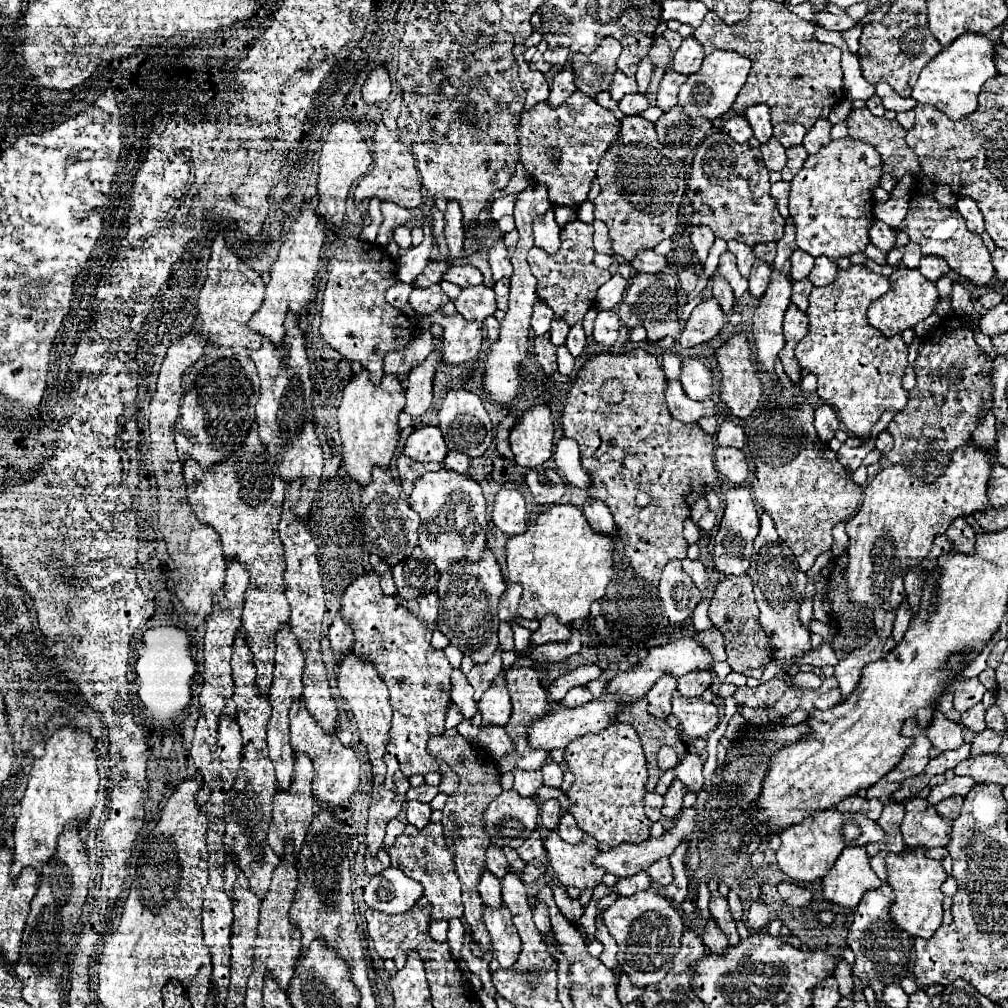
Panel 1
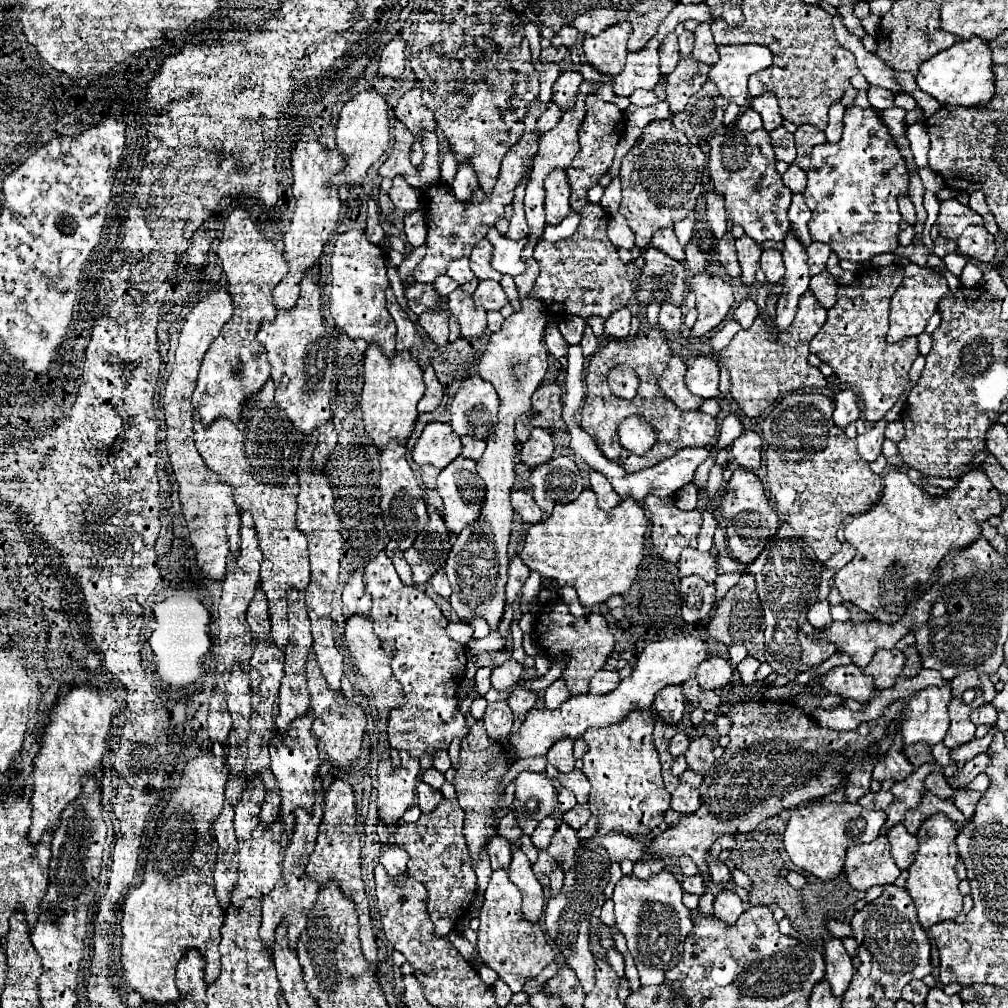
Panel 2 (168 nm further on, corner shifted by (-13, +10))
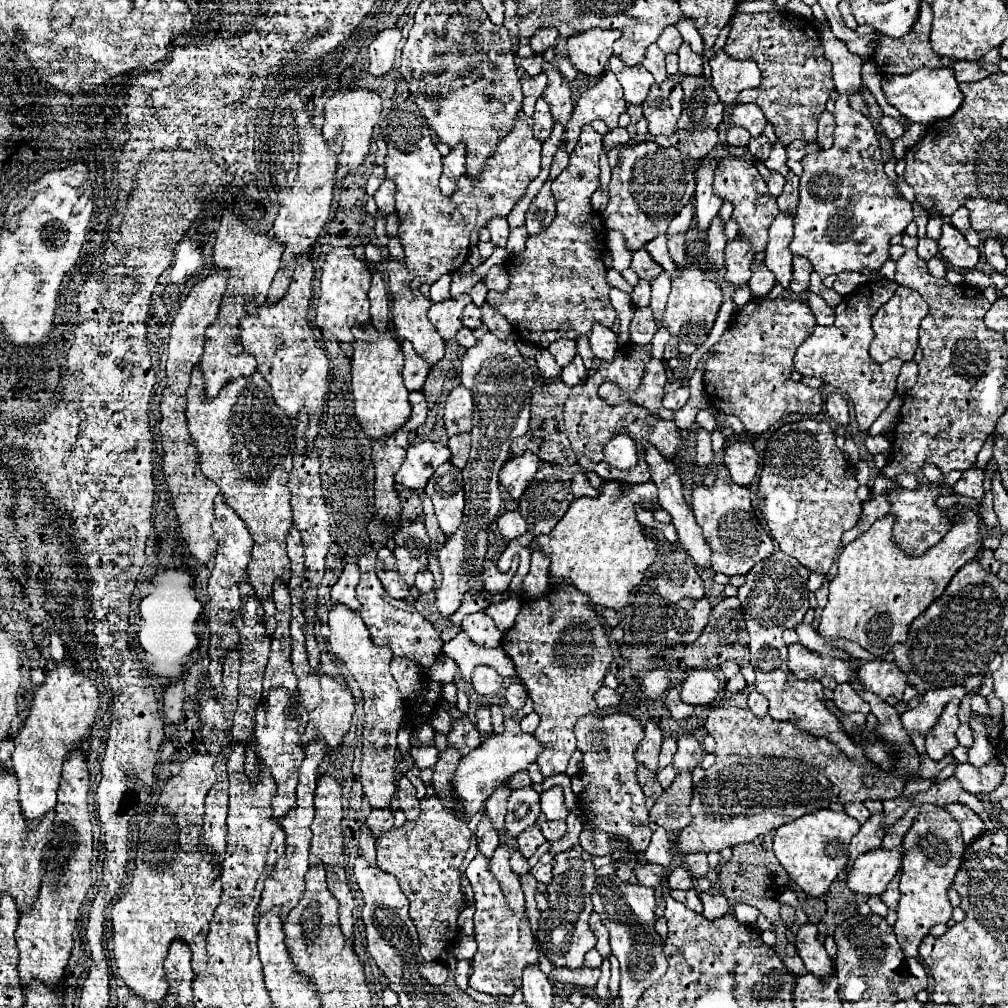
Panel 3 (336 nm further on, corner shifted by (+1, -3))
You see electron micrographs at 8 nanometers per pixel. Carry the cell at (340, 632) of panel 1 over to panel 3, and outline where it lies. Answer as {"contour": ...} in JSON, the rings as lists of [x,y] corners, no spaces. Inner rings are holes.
{"contour":[[[348,563],[340,575],[340,579],[336,581],[336,585],[332,587],[332,601],[334,603],[342,603],[354,611],[360,609],[360,603],[356,599],[356,585],[360,581],[360,569],[356,563]]]}

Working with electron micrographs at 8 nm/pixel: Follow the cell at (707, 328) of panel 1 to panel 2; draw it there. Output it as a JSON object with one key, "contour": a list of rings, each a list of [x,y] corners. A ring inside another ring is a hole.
{"contour":[[[706,272],[696,274],[690,280],[692,292],[696,294],[696,308],[698,308],[698,320],[692,328],[694,336],[704,336],[710,330],[714,330],[732,308],[734,296],[732,286],[728,280],[718,276],[708,276]]]}

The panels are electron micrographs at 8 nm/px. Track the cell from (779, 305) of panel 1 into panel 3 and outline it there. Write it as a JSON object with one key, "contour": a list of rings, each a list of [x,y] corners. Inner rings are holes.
{"contour":[[[778,213],[770,225],[770,239],[766,245],[766,267],[776,275],[776,281],[788,289],[792,281],[792,253],[790,243],[794,237],[794,225],[792,225],[790,213]]]}

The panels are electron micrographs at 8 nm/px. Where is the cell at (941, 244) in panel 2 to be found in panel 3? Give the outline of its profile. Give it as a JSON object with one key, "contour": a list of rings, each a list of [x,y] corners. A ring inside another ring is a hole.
{"contour":[[[920,237],[920,243],[918,243],[916,251],[918,251],[920,259],[928,261],[928,259],[936,257],[936,253],[938,253],[938,243],[936,243],[934,239],[930,239],[930,237]]]}

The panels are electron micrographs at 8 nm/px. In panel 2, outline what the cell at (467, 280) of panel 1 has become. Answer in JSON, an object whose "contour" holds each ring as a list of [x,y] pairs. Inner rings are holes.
{"contour":[[[454,260],[450,266],[448,266],[448,276],[454,278],[458,284],[464,284],[464,282],[472,282],[476,276],[474,272],[470,270],[470,260]]]}

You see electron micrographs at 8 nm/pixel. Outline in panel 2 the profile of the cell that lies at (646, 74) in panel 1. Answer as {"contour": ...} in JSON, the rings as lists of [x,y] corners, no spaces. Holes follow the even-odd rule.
{"contour":[[[670,32],[670,36],[666,36],[660,44],[660,74],[670,74],[678,60],[680,60],[680,52],[678,52],[678,36],[674,32]]]}

